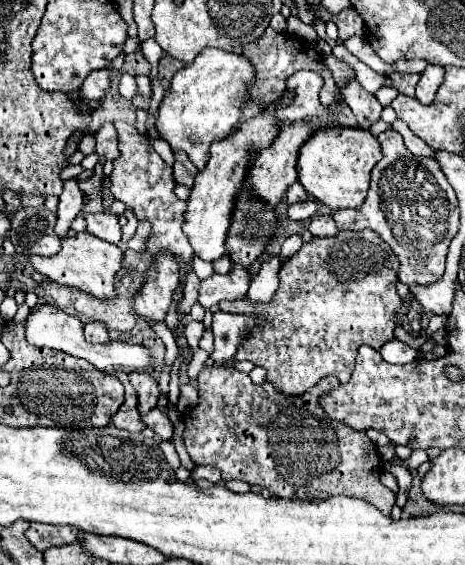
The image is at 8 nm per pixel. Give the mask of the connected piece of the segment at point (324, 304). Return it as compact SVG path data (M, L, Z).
M371 229L363 231L339 231L333 237L313 237L311 243L303 245L299 253L287 261L279 271L279 289L269 303L247 303L239 301L221 301L221 311L227 313L245 313L245 315L267 315L267 329L253 329L251 335L241 343L235 353L238 361L253 361L267 369L267 381L283 395L301 395L311 389L321 377L333 375L339 383L349 381L355 365L355 355L361 345L371 345L381 349L387 341L393 339L393 329L397 325L395 315L403 305L397 293L397 269L399 261L393 249L379 241L377 233Z

